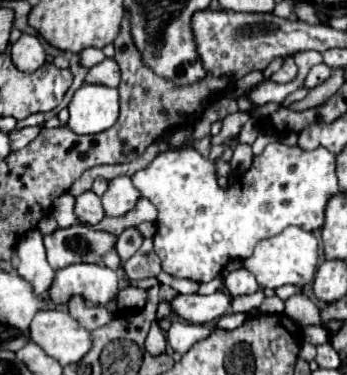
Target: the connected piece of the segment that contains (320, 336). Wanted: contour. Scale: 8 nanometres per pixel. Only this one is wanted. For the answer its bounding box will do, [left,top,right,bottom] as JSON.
[303,325,331,345]

